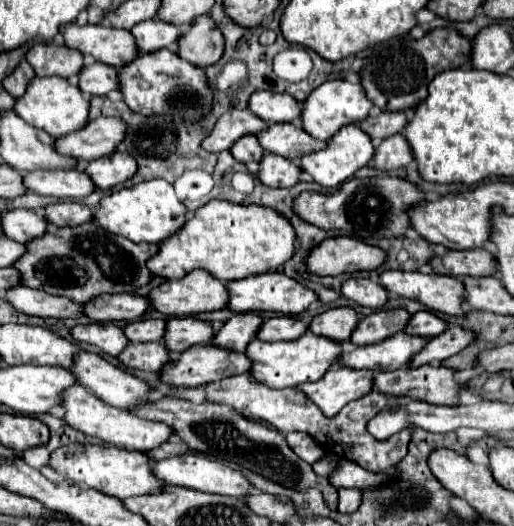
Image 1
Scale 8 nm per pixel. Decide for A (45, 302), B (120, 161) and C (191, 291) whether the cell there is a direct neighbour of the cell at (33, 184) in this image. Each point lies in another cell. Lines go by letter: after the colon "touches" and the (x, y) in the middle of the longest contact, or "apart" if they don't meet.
A: apart
B: touches (88, 176)
C: apart

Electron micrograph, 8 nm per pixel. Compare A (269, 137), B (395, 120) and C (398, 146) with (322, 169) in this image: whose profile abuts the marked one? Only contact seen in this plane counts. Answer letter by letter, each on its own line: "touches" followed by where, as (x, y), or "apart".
A: touches (313, 151)
B: touches (367, 134)
C: touches (373, 155)

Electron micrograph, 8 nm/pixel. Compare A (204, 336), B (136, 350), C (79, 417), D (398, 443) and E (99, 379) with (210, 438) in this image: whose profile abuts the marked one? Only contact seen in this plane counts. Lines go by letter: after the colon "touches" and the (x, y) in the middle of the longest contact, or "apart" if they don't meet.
A: apart
B: apart
C: touches (155, 421)
D: touches (231, 406)
E: touches (141, 406)

